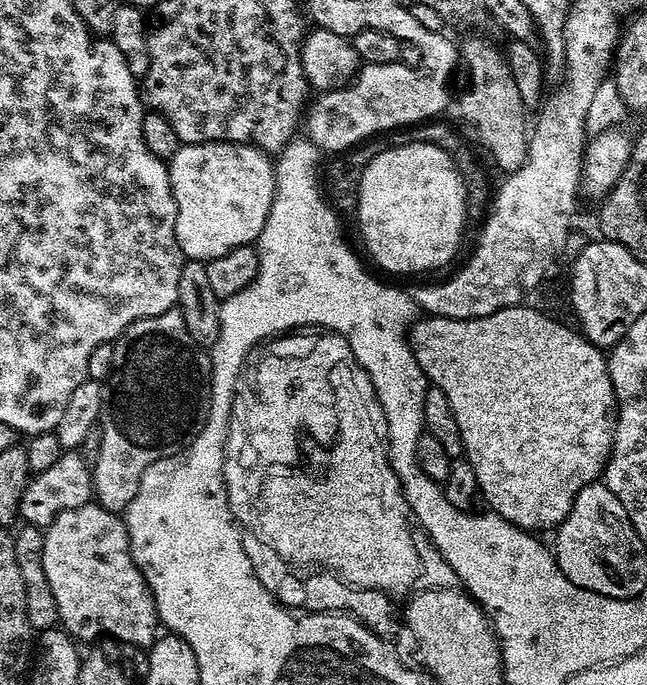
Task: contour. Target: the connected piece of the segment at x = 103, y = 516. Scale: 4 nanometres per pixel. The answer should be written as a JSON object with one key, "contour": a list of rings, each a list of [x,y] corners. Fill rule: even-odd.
{"contour":[[[89,502],[78,510],[58,514],[58,518],[43,529],[43,534],[42,566],[46,570],[46,582],[50,582],[54,593],[54,602],[58,602],[63,631],[77,641],[96,642],[107,638],[133,644],[141,650],[151,648],[158,639],[156,628],[161,627],[160,615],[156,613],[152,591],[130,554],[123,515]]]}

